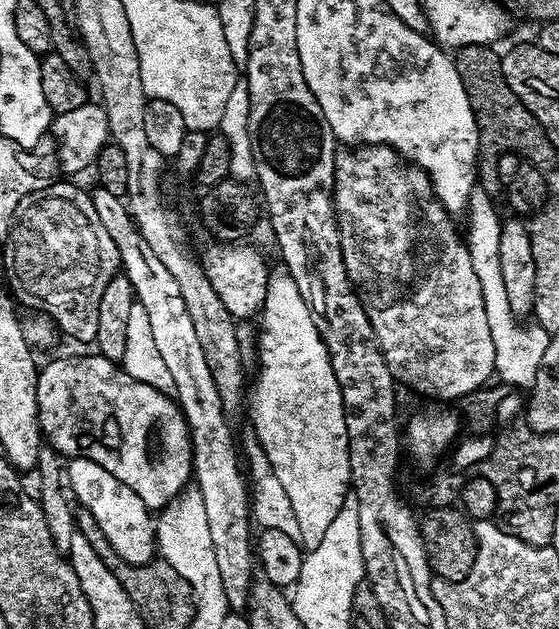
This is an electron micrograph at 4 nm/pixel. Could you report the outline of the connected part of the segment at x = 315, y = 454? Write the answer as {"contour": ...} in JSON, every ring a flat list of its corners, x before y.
{"contour":[[287,273,279,274,273,274,269,280,266,301,262,308,262,314,259,316,259,319,261,318,260,376,257,377,253,387,251,384,246,411,248,407,248,415,252,418,251,434,262,445,262,449,274,469,274,477,278,477,278,481,282,481,282,489,286,489,286,497,290,497,290,501,294,505,294,517,298,517,298,529,302,529,300,546,305,552,310,552,318,549,318,544,322,542,322,536,326,533,330,521,334,521,334,517,338,517,338,509,342,509,344,498,350,493,352,474,350,473,350,449,348,448,348,434,346,433,346,413,344,412,344,402,338,385,338,377,334,377,334,365,330,365,330,353,322,341,320,330,314,325,310,309,306,305,306,301,302,301,302,293,298,293,298,285,294,285,292,278]]}

